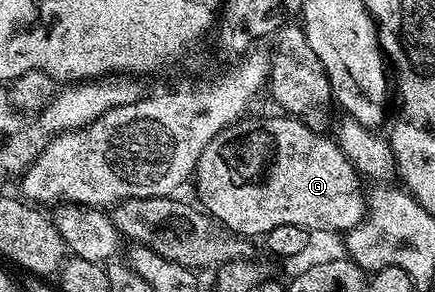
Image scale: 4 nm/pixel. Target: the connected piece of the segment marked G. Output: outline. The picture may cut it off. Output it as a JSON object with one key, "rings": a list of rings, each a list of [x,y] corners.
{"rings":[[[276,114],[277,116],[253,116],[250,120],[248,118],[240,118],[235,120],[233,124],[229,124],[221,132],[211,138],[211,142],[207,143],[206,149],[203,150],[202,156],[198,160],[195,171],[195,180],[197,178],[197,196],[201,199],[200,207],[218,225],[224,226],[228,231],[246,238],[264,237],[265,233],[275,230],[275,226],[295,225],[303,226],[310,230],[322,228],[325,232],[338,232],[344,234],[359,223],[365,216],[367,207],[367,196],[363,191],[361,192],[362,177],[354,170],[352,162],[348,160],[345,155],[341,153],[337,146],[336,139],[325,137],[325,134],[320,134],[312,128],[302,123],[301,120],[296,119],[288,114]]]}

